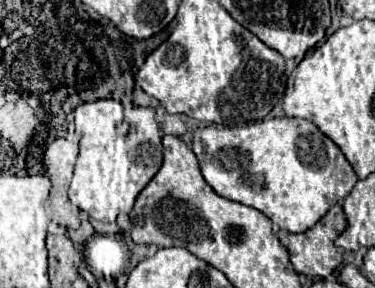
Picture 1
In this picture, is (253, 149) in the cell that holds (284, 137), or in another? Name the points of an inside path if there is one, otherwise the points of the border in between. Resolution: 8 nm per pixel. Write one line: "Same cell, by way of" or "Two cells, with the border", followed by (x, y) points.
Same cell, by way of (269, 136)

